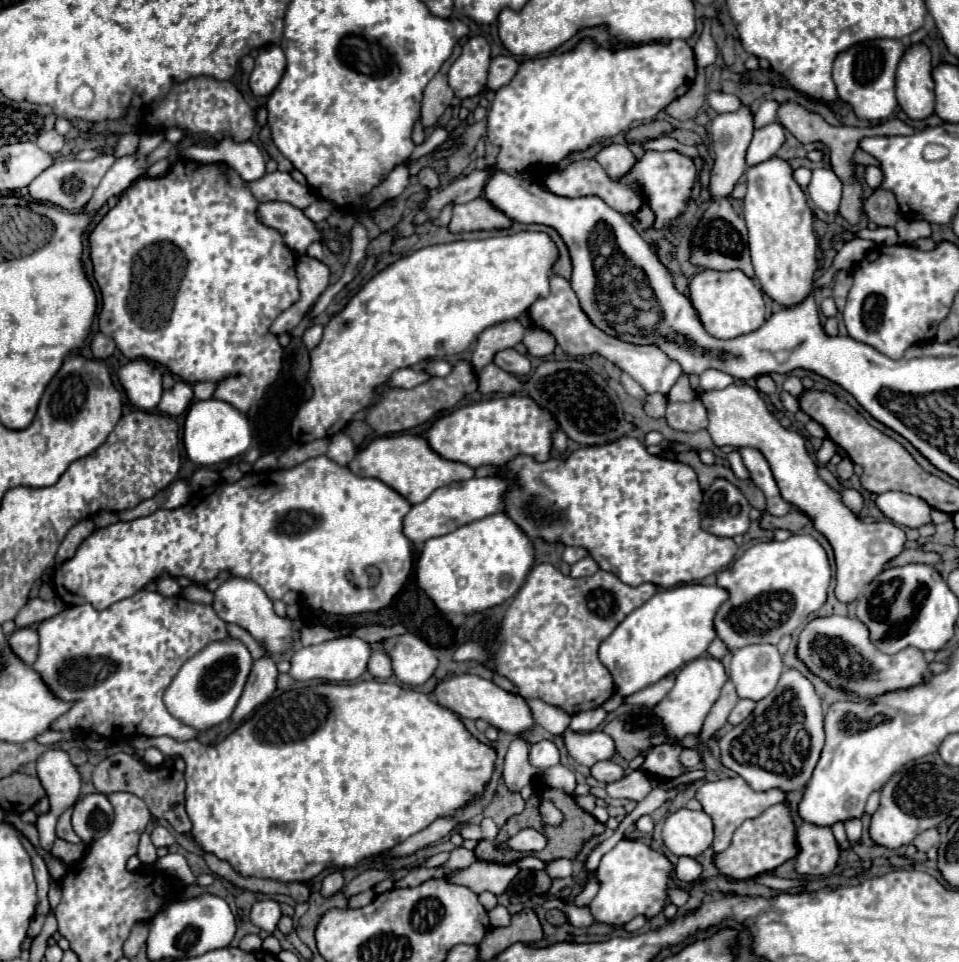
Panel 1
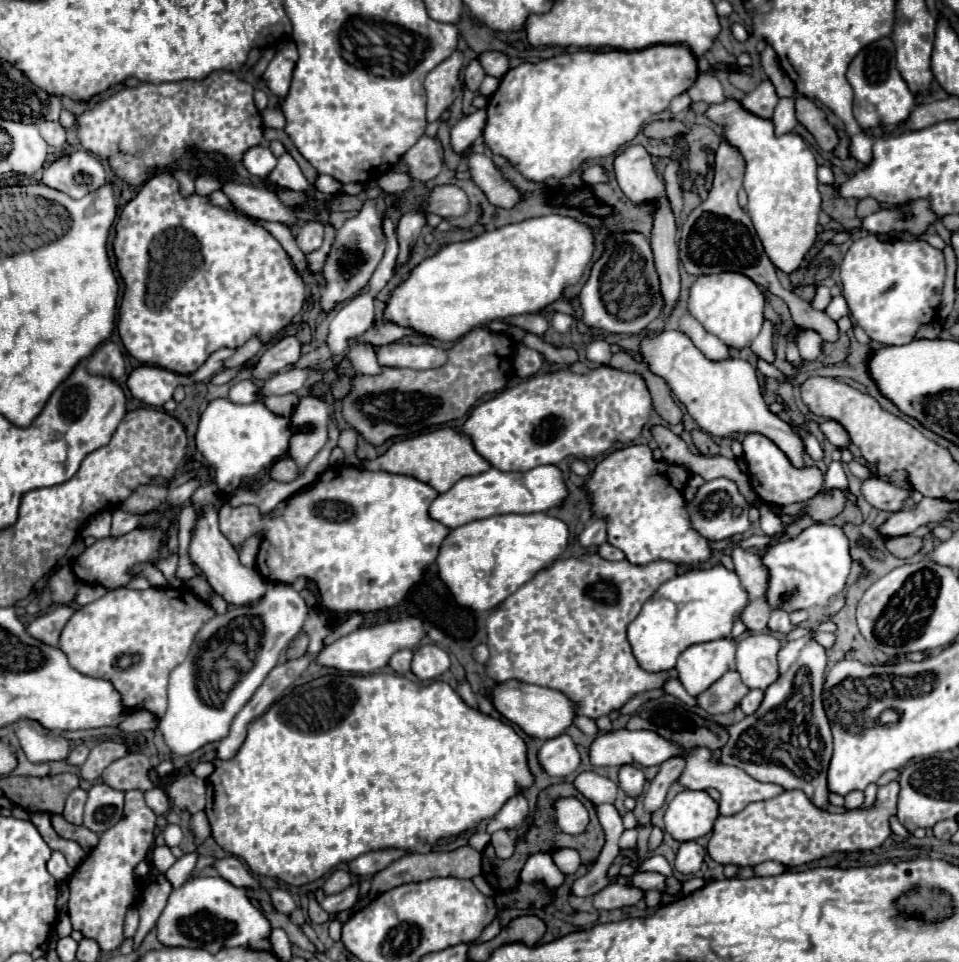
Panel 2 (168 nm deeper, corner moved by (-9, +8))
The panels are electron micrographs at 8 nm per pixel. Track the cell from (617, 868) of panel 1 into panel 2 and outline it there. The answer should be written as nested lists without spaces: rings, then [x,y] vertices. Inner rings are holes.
[[[608,884],[604,890],[594,894],[594,908],[616,910],[636,906],[646,896],[646,890],[634,888],[632,884]]]

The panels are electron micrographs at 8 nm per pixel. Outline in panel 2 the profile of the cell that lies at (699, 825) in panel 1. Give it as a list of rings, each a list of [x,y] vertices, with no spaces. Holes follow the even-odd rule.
[[[684,790],[668,804],[664,814],[664,830],[678,842],[690,842],[710,834],[716,818],[718,804],[706,792]]]

